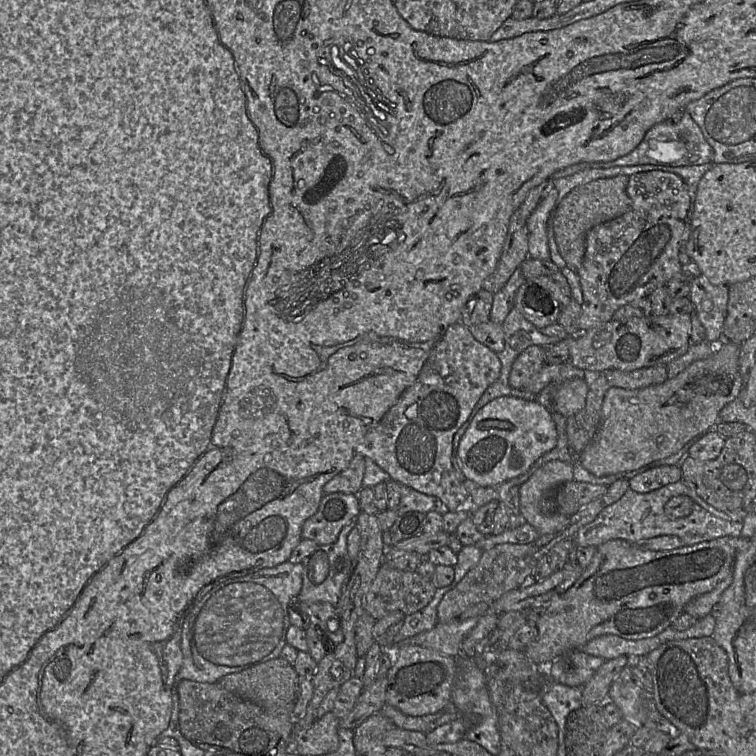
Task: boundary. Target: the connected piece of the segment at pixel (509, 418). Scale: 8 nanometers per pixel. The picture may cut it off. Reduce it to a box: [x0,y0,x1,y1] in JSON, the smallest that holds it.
[458,396,557,486]

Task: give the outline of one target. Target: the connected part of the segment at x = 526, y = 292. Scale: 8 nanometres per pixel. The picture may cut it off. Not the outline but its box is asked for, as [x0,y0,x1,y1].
[514,270,572,330]

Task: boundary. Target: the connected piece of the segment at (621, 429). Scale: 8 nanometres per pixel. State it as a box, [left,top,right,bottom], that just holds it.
[578,340,743,477]

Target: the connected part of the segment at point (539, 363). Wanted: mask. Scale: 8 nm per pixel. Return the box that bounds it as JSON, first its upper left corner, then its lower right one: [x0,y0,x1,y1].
[509,345,546,388]

